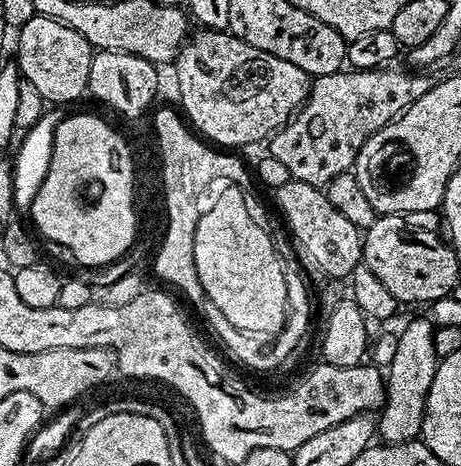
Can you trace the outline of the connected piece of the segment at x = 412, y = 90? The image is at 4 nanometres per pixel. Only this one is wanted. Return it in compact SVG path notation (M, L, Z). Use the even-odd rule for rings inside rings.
M389 65L375 71L341 69L329 75L315 76L312 79L312 89L308 92L308 100L303 107L267 140L268 154L282 161L282 165L290 169L292 178L306 181L306 185L321 189L327 188L328 183L334 181L334 177L352 171L358 153L366 145L368 138L403 115L408 107L414 105L414 101L418 101L418 97L422 97L422 93L426 93L433 85L433 80L427 79L427 74L417 73L412 69L395 71L394 68L395 66Z

